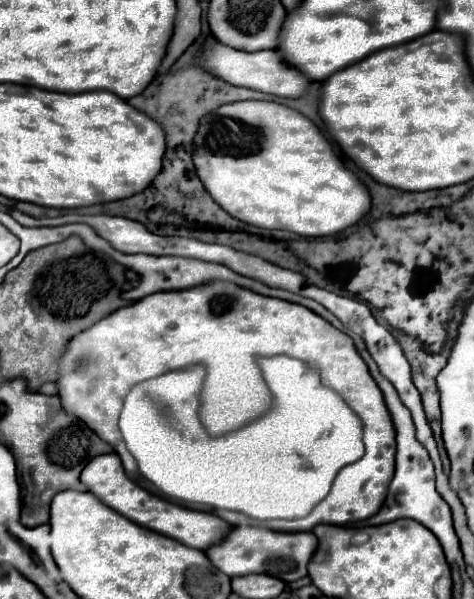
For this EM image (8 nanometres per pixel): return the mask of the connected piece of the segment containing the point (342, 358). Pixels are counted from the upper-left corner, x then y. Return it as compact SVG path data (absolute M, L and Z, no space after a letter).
M210 283L186 291L154 293L134 305L114 311L76 335L68 343L68 357L62 359L62 363L72 363L72 369L62 371L62 377L56 383L64 411L78 415L90 429L98 431L100 439L110 443L120 455L126 475L132 481L142 483L136 459L126 449L118 431L122 401L134 385L168 371L202 365L206 375L200 391L198 417L208 435L220 437L248 425L272 407L272 393L258 367L258 357L272 355L304 361L320 373L324 385L342 395L364 423L366 455L340 469L326 499L318 503L306 519L256 521L254 525L282 533L298 533L312 531L320 523L348 525L372 517L382 507L394 477L396 431L382 399L382 391L374 383L352 339L302 305L262 297L234 283Z

